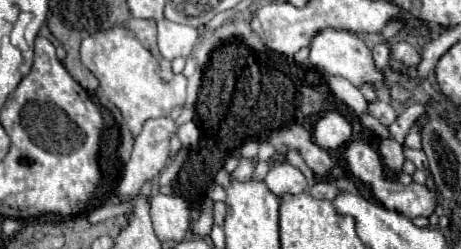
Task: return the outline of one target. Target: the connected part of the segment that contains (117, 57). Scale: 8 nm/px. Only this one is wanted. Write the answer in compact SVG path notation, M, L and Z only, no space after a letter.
M112 27L98 31L82 41L80 47L80 59L86 69L94 73L94 77L100 81L95 92L98 103L102 106L106 103L120 109L124 121L130 127L132 137L138 137L142 131L142 125L150 117L166 117L170 111L178 105L184 105L186 101L186 77L174 75L170 83L160 81L158 75L158 61L152 57L152 53L134 37L130 29L124 27Z

